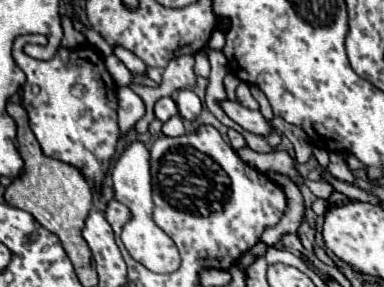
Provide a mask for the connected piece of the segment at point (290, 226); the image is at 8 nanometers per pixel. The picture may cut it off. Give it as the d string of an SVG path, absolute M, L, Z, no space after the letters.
M269 174L269 178L273 178L273 180L285 190L287 200L289 200L287 212L285 212L285 216L281 218L281 222L279 222L275 228L269 228L269 230L265 232L265 236L259 240L259 242L263 242L265 246L271 246L271 244L275 246L275 244L281 240L281 236L299 230L299 226L301 226L301 222L303 222L303 218L305 218L305 202L303 202L303 196L301 196L299 188L297 188L291 180L287 180L285 176L281 176L281 174Z

